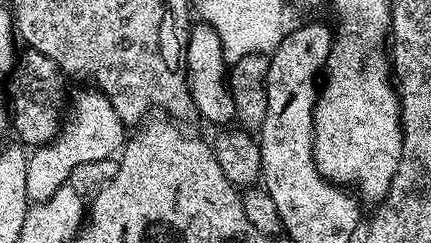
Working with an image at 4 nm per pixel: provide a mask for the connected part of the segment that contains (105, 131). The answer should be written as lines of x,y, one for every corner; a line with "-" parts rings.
86,87
83,93
73,94
68,116
57,137
47,145
39,145
29,154
28,163
28,195
31,202
47,201
60,191
62,185
71,180
70,176
85,161
102,161
117,154
123,148
128,137
127,126
123,125
120,115
116,115
116,107
108,103
105,95
93,87

